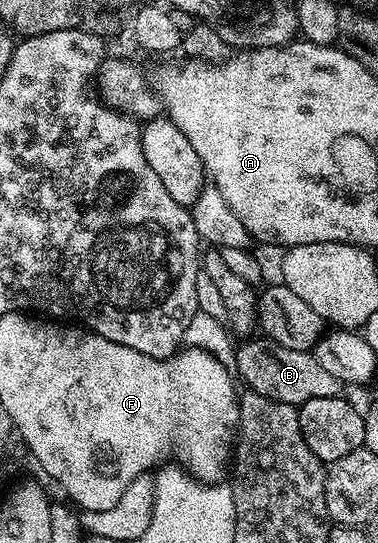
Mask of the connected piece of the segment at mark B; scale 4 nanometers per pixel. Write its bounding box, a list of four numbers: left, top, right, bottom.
[233,336,339,407]

